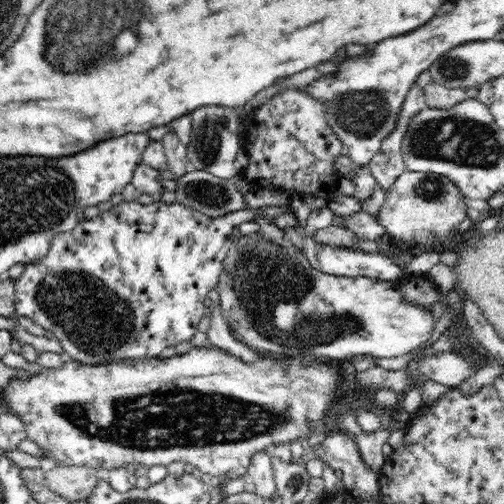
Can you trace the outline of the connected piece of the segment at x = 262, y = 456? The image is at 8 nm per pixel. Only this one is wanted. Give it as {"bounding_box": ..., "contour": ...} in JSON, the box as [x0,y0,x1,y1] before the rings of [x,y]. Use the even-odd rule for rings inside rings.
{"bounding_box":[246,450,277,498],"contour":[[[266,450],[256,451],[246,468],[246,476],[249,482],[254,483],[256,494],[264,498],[272,498],[277,492],[277,486],[272,473],[270,455]]]}

